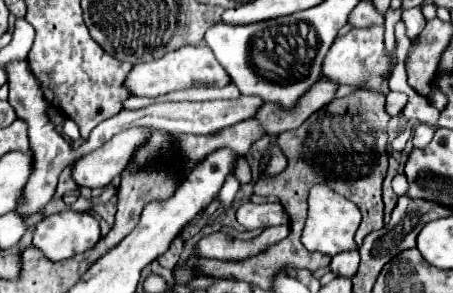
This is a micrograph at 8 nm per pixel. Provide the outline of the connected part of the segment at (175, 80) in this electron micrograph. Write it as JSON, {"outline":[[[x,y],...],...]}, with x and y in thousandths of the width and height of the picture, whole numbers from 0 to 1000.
{"outline":[[[406,157],[389,177],[371,177],[353,205],[300,218],[274,273],[274,300],[287,307],[296,328],[331,328],[331,334],[424,294],[490,300],[499,287],[508,287],[503,253],[494,253],[494,232],[486,225],[486,212],[477,212],[477,191],[468,184],[468,171],[459,171],[459,157]]]}

